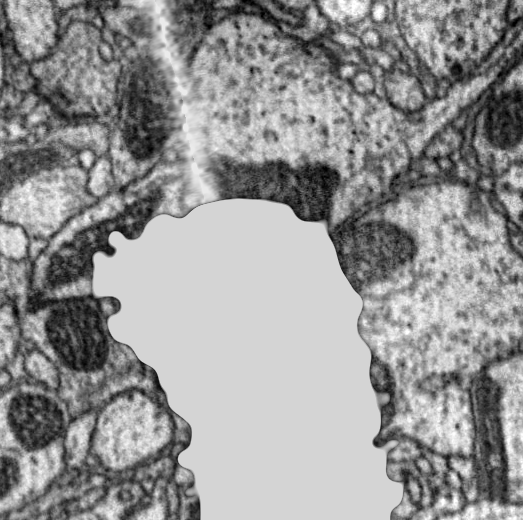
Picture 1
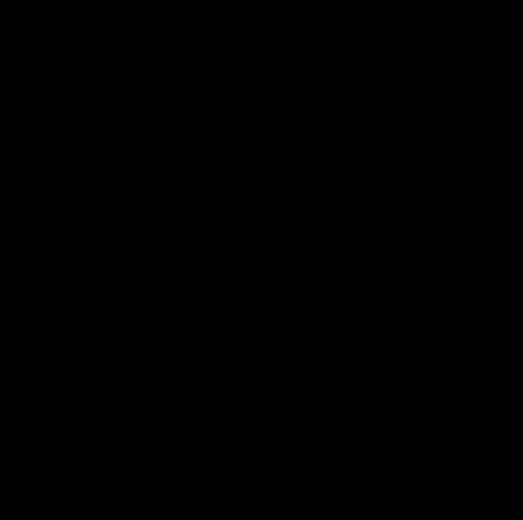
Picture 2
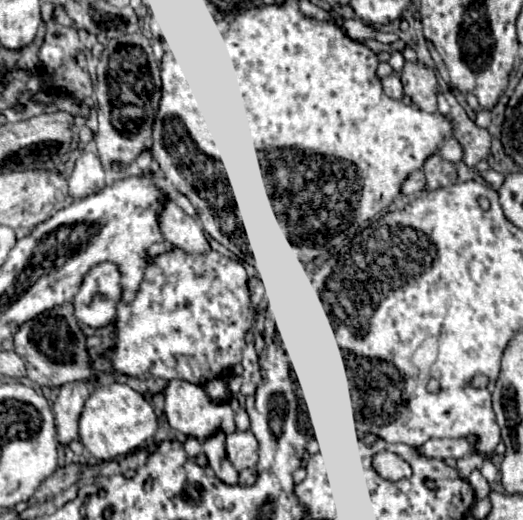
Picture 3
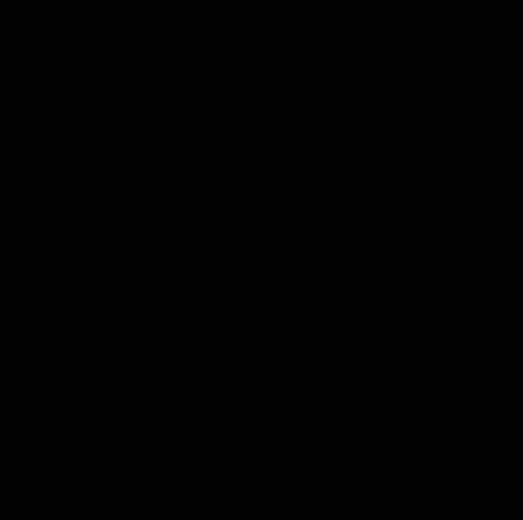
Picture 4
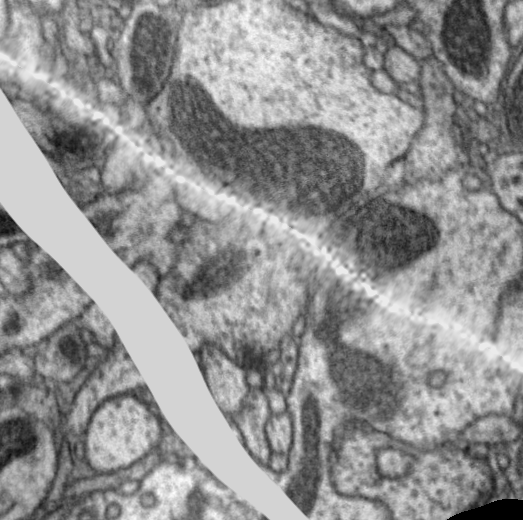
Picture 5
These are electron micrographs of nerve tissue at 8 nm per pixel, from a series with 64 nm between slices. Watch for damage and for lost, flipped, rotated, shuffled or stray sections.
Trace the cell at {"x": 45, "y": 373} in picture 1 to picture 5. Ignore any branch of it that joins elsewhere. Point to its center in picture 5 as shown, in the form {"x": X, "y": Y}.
{"x": 16, "y": 363}

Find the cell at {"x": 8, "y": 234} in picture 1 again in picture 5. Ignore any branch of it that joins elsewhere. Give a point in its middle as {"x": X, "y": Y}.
{"x": 13, "y": 275}

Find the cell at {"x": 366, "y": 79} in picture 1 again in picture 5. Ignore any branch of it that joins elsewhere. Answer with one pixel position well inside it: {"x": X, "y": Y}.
{"x": 382, "y": 80}

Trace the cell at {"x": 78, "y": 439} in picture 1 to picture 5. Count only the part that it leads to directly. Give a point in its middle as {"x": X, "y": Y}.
{"x": 236, "y": 285}

